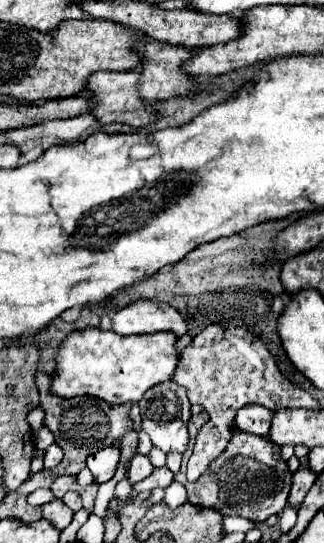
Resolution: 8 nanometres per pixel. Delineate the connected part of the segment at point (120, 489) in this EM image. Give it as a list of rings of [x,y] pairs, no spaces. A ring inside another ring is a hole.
[[[121,479],[119,483],[117,483],[117,487],[115,487],[115,495],[113,495],[113,499],[117,501],[117,503],[121,503],[121,501],[125,501],[127,497],[129,497],[129,493],[131,493],[131,489],[133,489],[133,485],[125,479]]]

